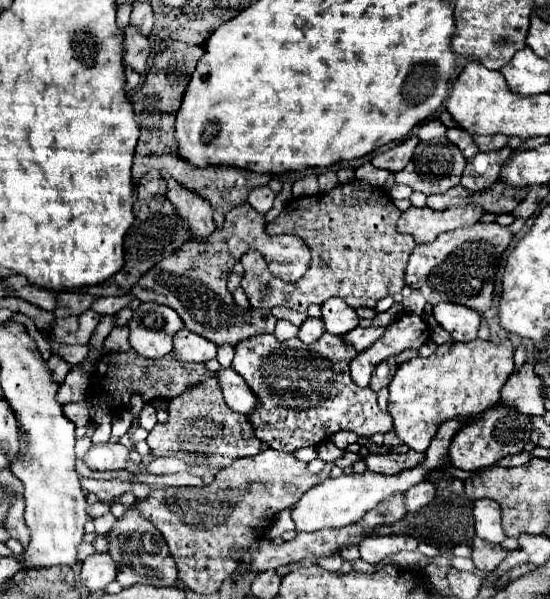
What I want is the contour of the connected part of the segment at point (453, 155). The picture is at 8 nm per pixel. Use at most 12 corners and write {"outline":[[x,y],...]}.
{"outline":[[447,140],[419,142],[395,172],[427,196],[459,184],[467,160]]}

